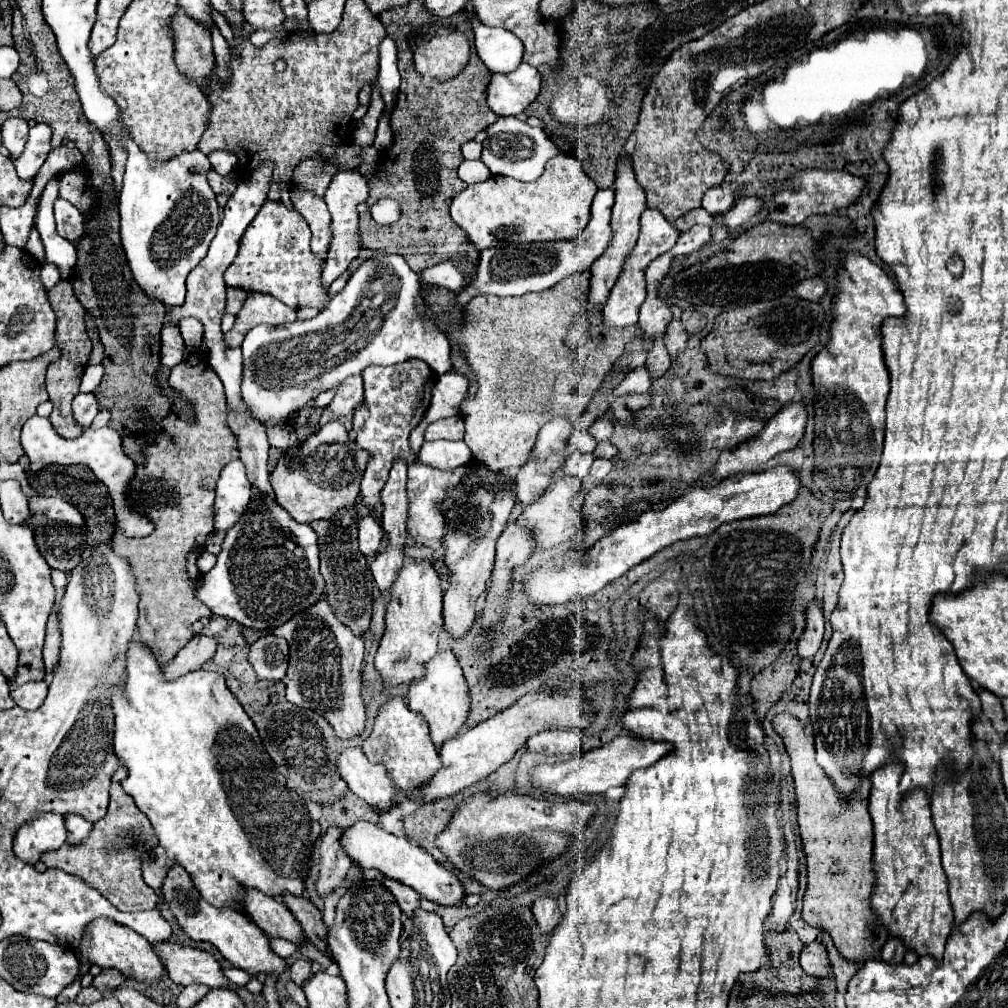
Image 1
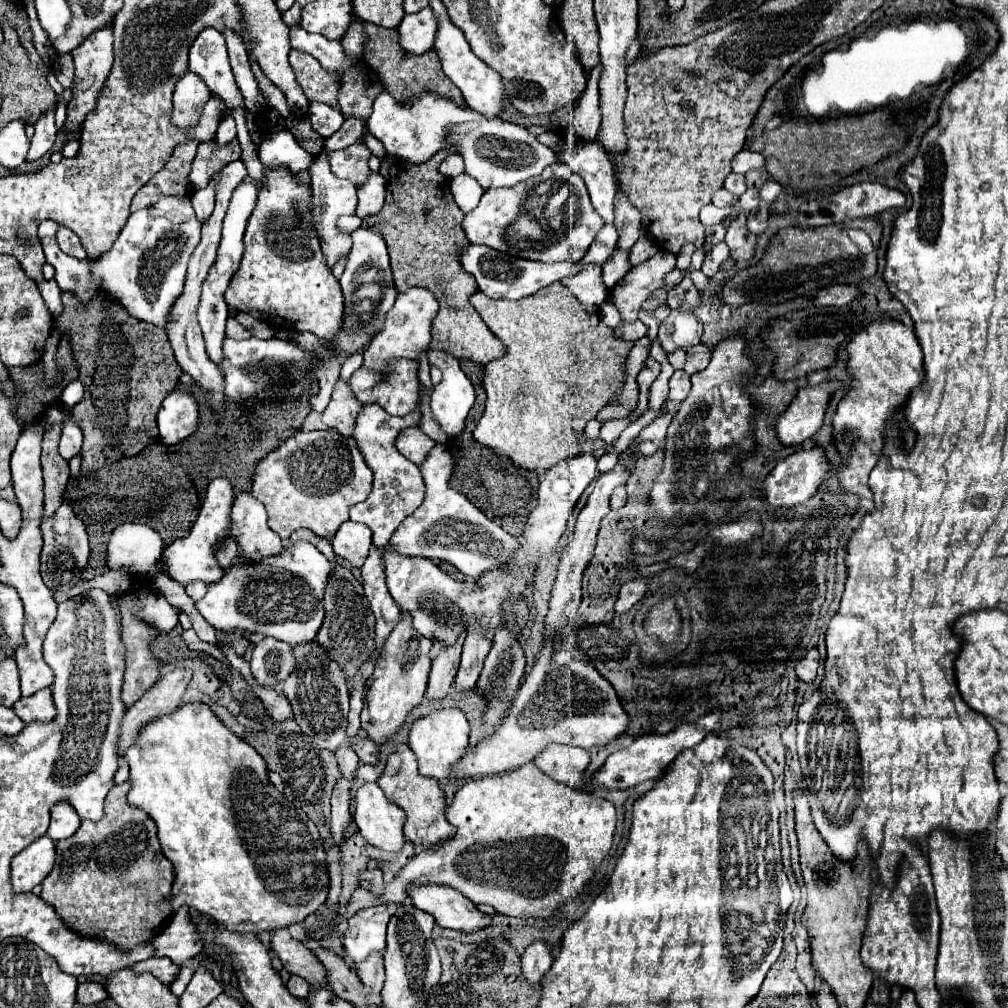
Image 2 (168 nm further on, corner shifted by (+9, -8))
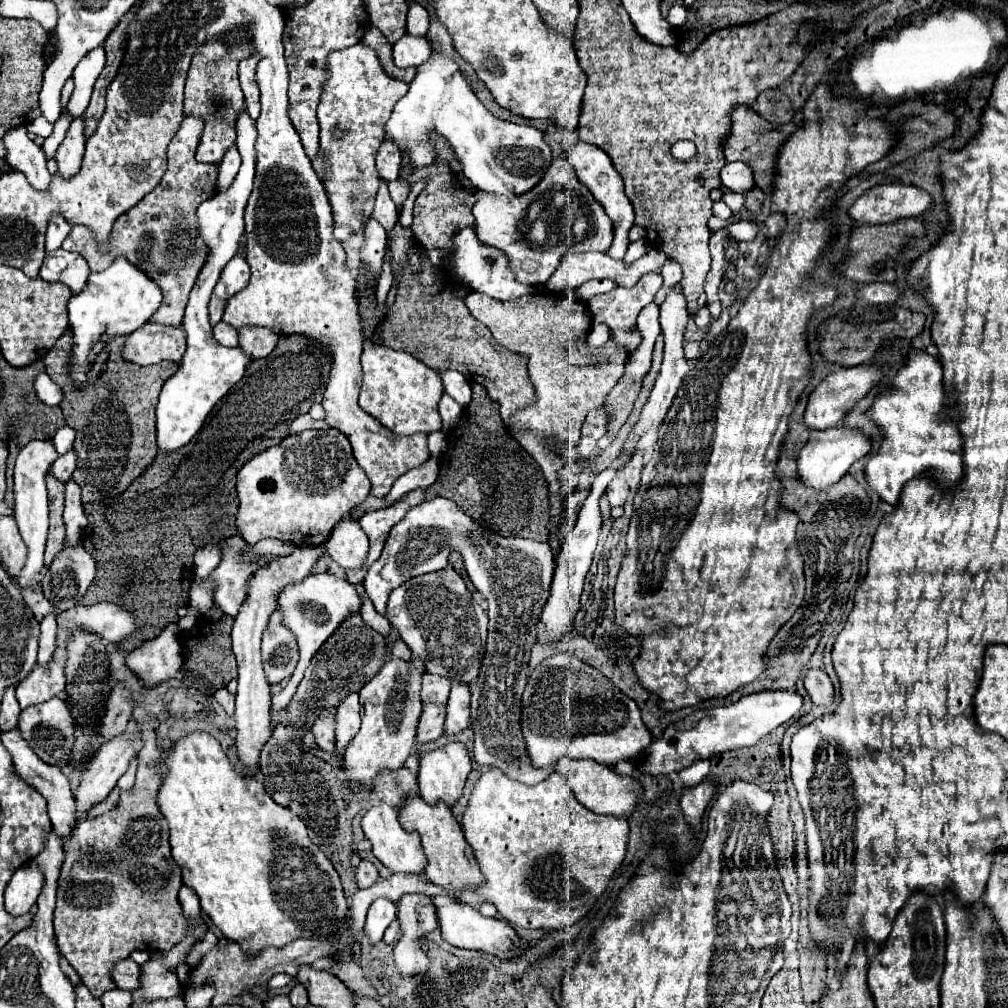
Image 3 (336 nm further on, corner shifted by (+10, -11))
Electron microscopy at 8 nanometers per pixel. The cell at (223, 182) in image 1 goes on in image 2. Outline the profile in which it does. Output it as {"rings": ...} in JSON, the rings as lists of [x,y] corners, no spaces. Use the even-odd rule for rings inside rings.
{"rings":[[[215,139],[199,143],[197,155],[193,159],[193,169],[191,169],[191,175],[189,175],[191,183],[197,189],[207,187],[213,173],[223,169],[227,163],[239,159],[239,155],[241,155],[241,145],[239,145],[237,139],[229,141],[227,145],[217,145]]]}

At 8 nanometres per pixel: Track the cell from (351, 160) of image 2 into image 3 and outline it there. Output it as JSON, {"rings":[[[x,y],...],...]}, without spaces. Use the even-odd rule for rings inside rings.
{"rings":[[[354,44],[344,50],[330,52],[326,58],[328,78],[322,84],[318,122],[320,122],[320,148],[330,156],[328,198],[332,204],[334,220],[360,230],[374,210],[374,196],[378,192],[380,176],[374,166],[376,150],[384,142],[384,122],[388,120],[394,104],[408,92],[408,84],[390,78],[372,48]]]}

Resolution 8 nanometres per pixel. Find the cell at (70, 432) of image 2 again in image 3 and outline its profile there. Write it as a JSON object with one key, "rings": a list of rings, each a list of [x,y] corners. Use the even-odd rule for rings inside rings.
{"rings":[[[72,448],[66,454],[60,454],[52,464],[52,474],[62,482],[68,482],[74,470],[76,470],[76,452]]]}

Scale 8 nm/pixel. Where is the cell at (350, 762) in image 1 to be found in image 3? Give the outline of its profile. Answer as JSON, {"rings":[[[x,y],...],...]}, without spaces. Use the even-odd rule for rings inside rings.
{"rings":[[[382,800],[372,802],[372,806],[366,810],[366,814],[362,816],[362,830],[364,836],[370,840],[372,844],[372,852],[374,856],[392,872],[412,872],[412,874],[422,874],[424,866],[426,866],[426,858],[422,854],[420,848],[420,838],[414,832],[406,832],[402,830],[402,826],[398,824],[396,812],[392,806],[388,806]]]}

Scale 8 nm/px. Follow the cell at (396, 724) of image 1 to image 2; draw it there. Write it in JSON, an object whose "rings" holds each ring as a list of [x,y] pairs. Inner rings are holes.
{"rings":[[[399,745],[399,751],[389,755],[381,777],[377,779],[377,785],[383,789],[383,793],[387,795],[387,799],[391,803],[395,803],[397,807],[401,807],[405,811],[405,815],[407,815],[405,837],[413,845],[419,845],[423,849],[433,849],[435,845],[441,845],[445,839],[451,839],[451,835],[455,835],[455,827],[449,825],[449,821],[445,817],[447,803],[445,803],[443,789],[439,787],[437,779],[419,775],[417,759],[409,751],[407,745]]]}

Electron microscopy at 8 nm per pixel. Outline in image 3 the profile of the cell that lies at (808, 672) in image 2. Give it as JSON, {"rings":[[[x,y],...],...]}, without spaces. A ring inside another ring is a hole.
{"rings":[[[810,668],[802,682],[804,682],[804,688],[814,704],[828,706],[832,702],[832,682],[824,670]]]}

